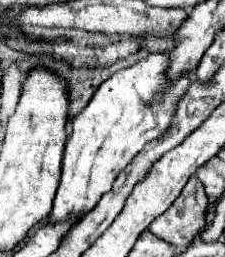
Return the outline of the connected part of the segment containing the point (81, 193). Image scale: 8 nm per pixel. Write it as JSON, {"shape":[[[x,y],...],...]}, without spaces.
{"shape":[[[152,54],[146,60],[140,60],[138,64],[134,64],[134,68],[116,72],[104,84],[100,84],[100,88],[96,90],[96,94],[92,96],[88,106],[72,120],[72,130],[70,130],[66,150],[64,150],[62,178],[60,178],[56,198],[54,198],[54,210],[50,214],[52,224],[66,220],[70,214],[84,216],[86,212],[90,212],[90,208],[94,208],[98,204],[98,200],[112,188],[112,182],[116,180],[118,172],[122,168],[126,168],[126,164],[130,164],[130,160],[142,150],[144,144],[148,144],[150,140],[160,136],[170,126],[170,116],[174,114],[174,104],[176,104],[176,100],[180,100],[182,92],[186,92],[190,82],[192,80],[186,74],[186,76],[182,76],[182,80],[176,80],[176,84],[168,84],[166,54]]]}

